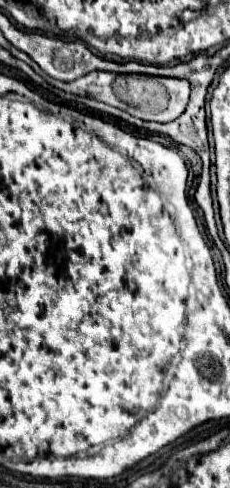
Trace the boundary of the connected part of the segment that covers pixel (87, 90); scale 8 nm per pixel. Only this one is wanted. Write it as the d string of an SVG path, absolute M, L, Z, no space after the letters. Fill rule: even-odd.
M92 71L86 77L74 81L74 83L62 83L54 81L48 75L44 79L68 93L98 99L102 103L108 103L112 107L118 107L134 117L140 117L144 121L160 121L160 123L170 123L178 119L188 101L190 101L190 81L186 79L176 79L176 77L150 77L150 75L118 75L118 73L106 73L106 71Z

